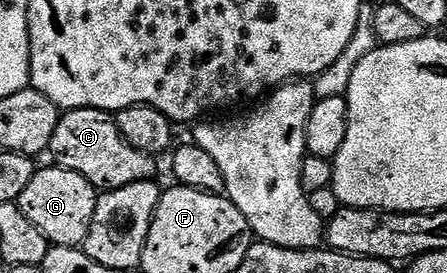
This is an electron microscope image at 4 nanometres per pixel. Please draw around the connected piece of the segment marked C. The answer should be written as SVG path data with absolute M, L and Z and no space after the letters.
M72 109L63 112L59 116L56 131L52 135L48 153L49 156L54 156L55 166L76 171L76 175L84 175L84 179L88 179L88 183L92 183L99 191L119 189L128 187L128 183L151 180L158 169L157 163L154 162L157 160L151 154L140 151L126 142L124 135L120 135L117 120L104 109Z

